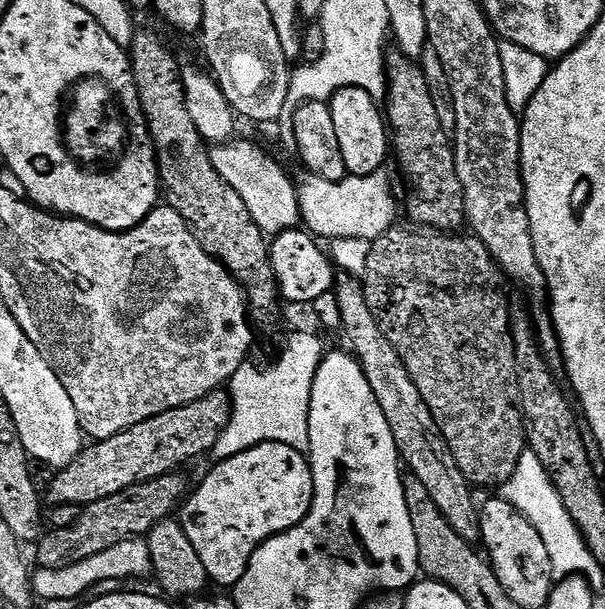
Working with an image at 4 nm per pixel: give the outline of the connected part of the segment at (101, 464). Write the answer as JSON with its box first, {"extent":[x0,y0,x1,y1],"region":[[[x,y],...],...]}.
{"extent":[45,388,231,507],"region":[[[222,388],[214,389],[209,395],[205,395],[201,399],[197,399],[193,403],[185,403],[185,407],[177,407],[173,411],[165,411],[161,415],[153,415],[153,419],[145,419],[145,423],[137,423],[137,427],[129,427],[125,431],[121,431],[117,435],[113,435],[109,439],[104,441],[91,441],[86,447],[79,452],[79,454],[73,459],[73,463],[69,463],[65,468],[56,472],[54,479],[51,480],[51,484],[46,486],[45,497],[51,505],[78,505],[80,507],[84,505],[92,505],[97,503],[97,499],[109,499],[109,495],[117,495],[117,491],[125,491],[125,487],[133,487],[137,483],[145,483],[149,479],[157,479],[161,475],[166,473],[174,473],[183,465],[186,461],[191,461],[194,457],[210,454],[211,449],[218,441],[218,437],[225,431],[227,424],[230,423],[231,417],[231,395],[230,392],[224,391]]]}

